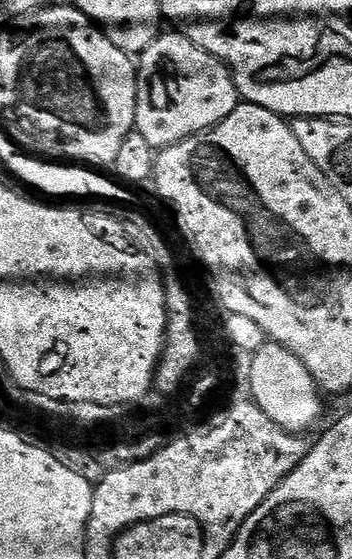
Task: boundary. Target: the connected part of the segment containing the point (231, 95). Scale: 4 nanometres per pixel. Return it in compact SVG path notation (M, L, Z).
M160 33L137 59L137 109L135 110L135 130L156 149L171 147L190 135L199 135L210 127L216 127L233 109L237 109L241 96L235 88L235 76L227 64L213 53L201 49L186 33L167 35Z

